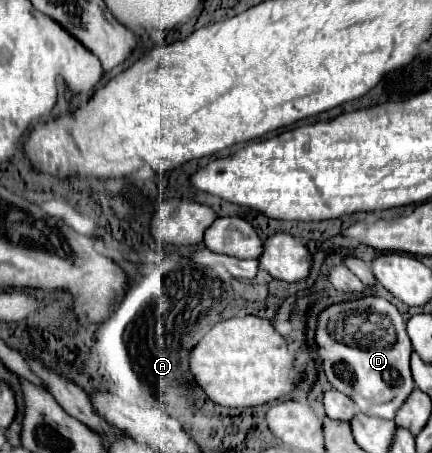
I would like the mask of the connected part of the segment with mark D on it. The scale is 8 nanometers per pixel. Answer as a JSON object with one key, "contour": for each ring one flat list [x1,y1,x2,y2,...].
{"contour":[[366,296,326,308,318,318,316,344,328,382,338,392,350,396,362,414,394,420,396,410,414,390,410,374,412,344,406,334,406,322,394,304]]}

